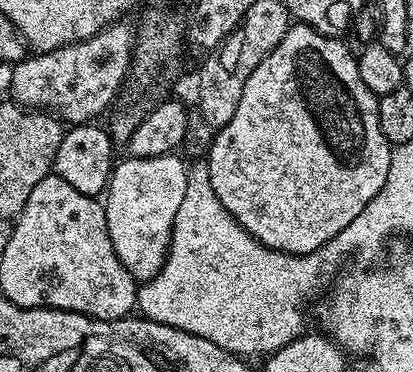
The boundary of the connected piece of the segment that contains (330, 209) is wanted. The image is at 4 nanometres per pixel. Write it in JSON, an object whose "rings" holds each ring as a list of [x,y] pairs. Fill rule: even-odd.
{"rings":[[[294,22],[289,32],[255,65],[255,73],[247,77],[247,85],[243,85],[243,97],[239,97],[239,105],[232,115],[231,121],[223,125],[214,135],[213,144],[209,147],[207,162],[211,173],[211,186],[215,188],[215,197],[223,201],[223,209],[231,213],[231,217],[247,233],[251,233],[262,243],[264,247],[270,247],[276,251],[286,251],[288,255],[306,255],[315,249],[319,249],[331,237],[343,233],[363,209],[367,209],[367,201],[383,189],[383,181],[387,181],[387,169],[391,165],[391,145],[383,137],[383,129],[379,129],[379,113],[377,112],[378,96],[363,85],[363,77],[359,77],[359,65],[357,55],[349,52],[341,44],[340,38],[332,35],[324,35],[315,29],[311,29],[305,23]]]}

